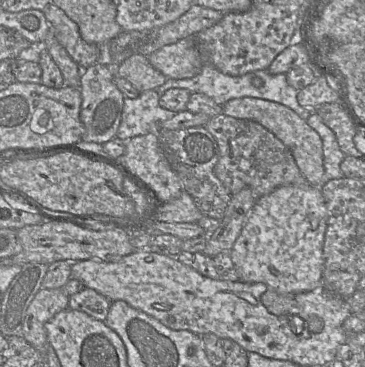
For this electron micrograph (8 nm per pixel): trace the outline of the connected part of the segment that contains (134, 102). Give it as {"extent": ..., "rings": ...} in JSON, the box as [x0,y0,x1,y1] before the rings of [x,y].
{"extent":[116,89,176,141],"rings":[[[156,89],[140,93],[137,98],[124,98],[121,121],[116,137],[127,141],[132,137],[156,133],[160,123],[171,119],[176,113],[159,104]]]}

